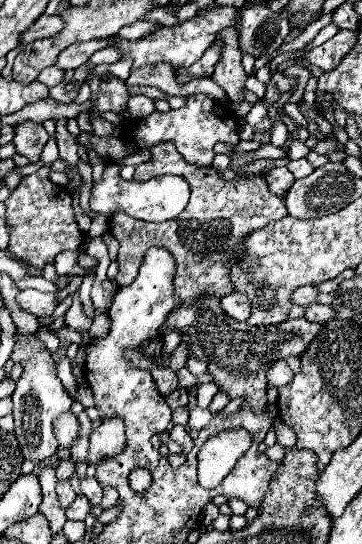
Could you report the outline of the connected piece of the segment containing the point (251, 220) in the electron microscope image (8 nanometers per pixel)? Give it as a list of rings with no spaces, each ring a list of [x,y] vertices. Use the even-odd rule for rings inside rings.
[[[159,143],[153,149],[153,159],[149,163],[143,163],[135,171],[135,181],[149,181],[157,175],[177,173],[181,175],[189,187],[191,197],[185,211],[171,221],[165,223],[147,223],[129,217],[118,212],[109,221],[111,235],[119,241],[119,273],[117,273],[117,285],[129,285],[139,271],[141,259],[145,257],[145,251],[151,245],[159,245],[169,249],[177,259],[177,295],[181,295],[183,303],[195,303],[201,295],[211,297],[225,297],[235,291],[231,283],[231,267],[239,263],[239,257],[243,253],[243,239],[253,233],[255,229],[261,229],[273,221],[279,221],[285,217],[285,201],[279,197],[273,197],[267,189],[267,183],[261,175],[255,177],[235,177],[231,181],[223,181],[217,175],[215,167],[197,167],[189,165],[173,143]]]

